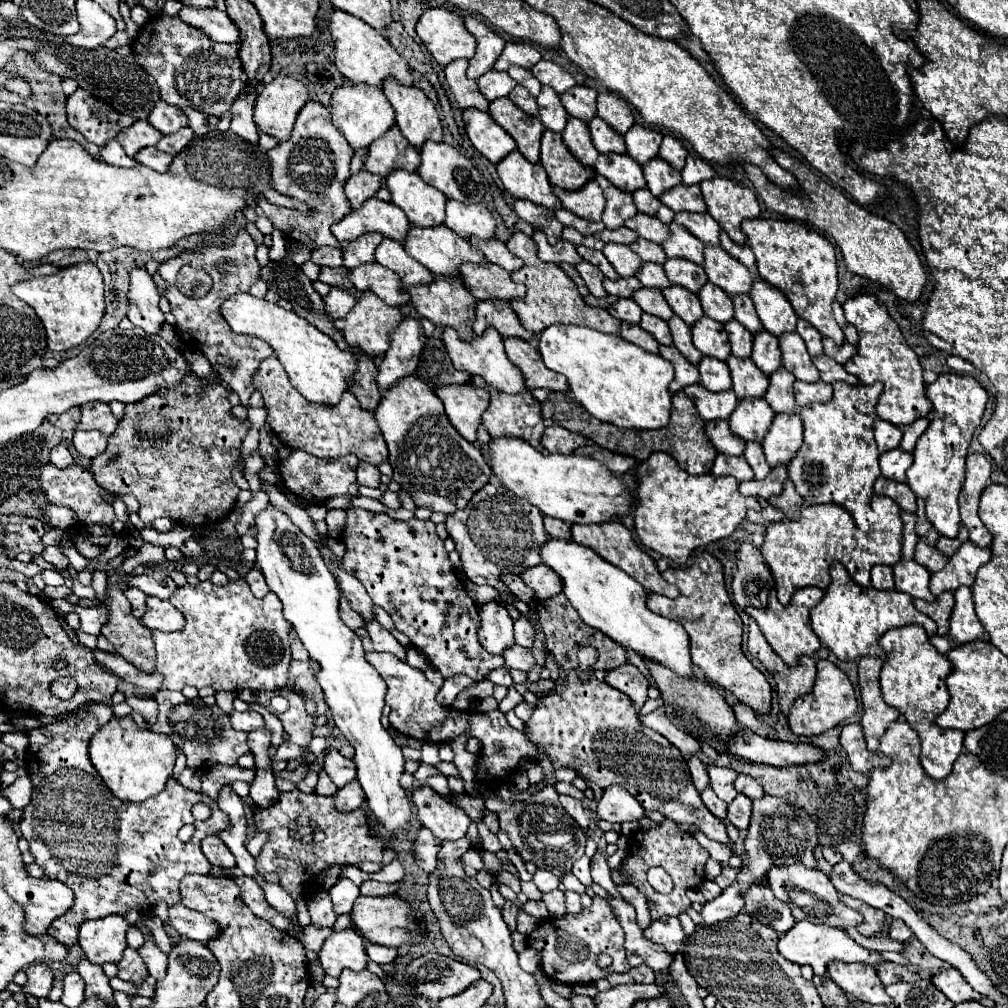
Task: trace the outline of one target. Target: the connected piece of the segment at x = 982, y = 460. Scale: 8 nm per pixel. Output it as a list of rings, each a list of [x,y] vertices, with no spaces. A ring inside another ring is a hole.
[[[970,454],[966,458],[965,481],[960,492],[960,516],[962,524],[970,532],[970,540],[976,546],[990,546],[992,536],[978,516],[978,500],[990,480],[990,462],[984,454]]]

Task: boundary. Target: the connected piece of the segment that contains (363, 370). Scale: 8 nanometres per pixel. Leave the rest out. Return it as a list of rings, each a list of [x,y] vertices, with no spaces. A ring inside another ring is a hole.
[[[356,354],[356,358],[358,358],[358,372],[356,372],[356,384],[352,384],[352,394],[358,398],[364,410],[374,412],[380,402],[380,390],[376,388],[378,368],[366,354]]]

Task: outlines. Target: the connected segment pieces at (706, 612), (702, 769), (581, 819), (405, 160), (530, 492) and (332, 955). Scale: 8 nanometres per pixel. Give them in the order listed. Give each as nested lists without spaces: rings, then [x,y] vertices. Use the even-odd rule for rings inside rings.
[[[702,552],[698,560],[694,560],[692,568],[686,570],[666,570],[662,578],[674,586],[678,586],[680,596],[676,600],[650,594],[648,608],[658,612],[660,616],[678,620],[688,636],[690,636],[690,652],[692,662],[706,674],[708,680],[716,682],[724,690],[732,692],[740,702],[748,704],[756,714],[770,712],[770,684],[762,672],[758,672],[752,662],[742,652],[742,620],[734,610],[728,592],[724,588],[722,564],[708,552]],[[706,560],[706,566],[702,564]]]
[[[692,756],[688,760],[688,768],[690,768],[690,774],[692,774],[692,780],[694,780],[694,786],[698,792],[702,792],[706,786],[708,786],[708,772],[706,772],[706,766],[700,762],[700,758]]]
[[[560,796],[560,804],[562,804],[562,808],[578,822],[578,826],[580,826],[582,830],[588,830],[590,820],[588,820],[588,816],[586,816],[580,800],[574,800],[574,798],[570,798],[570,796]]]
[[[392,126],[382,138],[372,142],[364,168],[370,174],[378,174],[380,178],[388,176],[394,170],[416,172],[420,166],[420,152],[408,144],[402,132]]]
[[[498,438],[490,442],[488,464],[494,476],[516,496],[540,508],[544,516],[552,516],[568,524],[604,524],[614,518],[622,518],[630,510],[630,488],[594,458],[576,454],[544,456],[526,440]]]
[[[354,930],[334,932],[320,950],[320,964],[326,974],[338,978],[344,968],[350,970],[364,970],[368,962],[364,950],[364,938]]]

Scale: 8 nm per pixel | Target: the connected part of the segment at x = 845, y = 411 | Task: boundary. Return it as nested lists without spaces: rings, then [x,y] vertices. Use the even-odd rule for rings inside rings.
[[[832,384],[834,396],[828,404],[810,404],[800,410],[804,424],[804,442],[796,456],[788,462],[788,478],[806,504],[838,504],[844,506],[860,530],[870,530],[868,514],[874,496],[872,484],[880,476],[878,446],[874,440],[876,402],[882,384]]]

